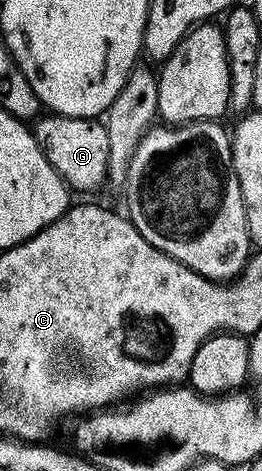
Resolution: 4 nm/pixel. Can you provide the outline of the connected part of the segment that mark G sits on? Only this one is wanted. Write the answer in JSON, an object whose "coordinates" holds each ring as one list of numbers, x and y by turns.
{"coordinates":[[45,113,37,124,32,124,31,130,47,161,51,161,53,168,74,192,93,191,96,187,106,186,109,177,109,142,104,122,97,119,66,119,63,115]]}

